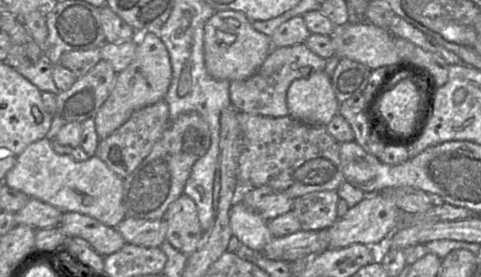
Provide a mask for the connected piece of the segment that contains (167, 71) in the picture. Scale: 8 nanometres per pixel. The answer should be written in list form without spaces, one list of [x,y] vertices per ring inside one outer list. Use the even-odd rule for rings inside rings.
[[[154,32],[140,34],[132,62],[123,71],[117,73],[110,94],[94,117],[99,139],[108,137],[123,125],[136,110],[163,100],[171,80],[172,67],[164,43]]]

